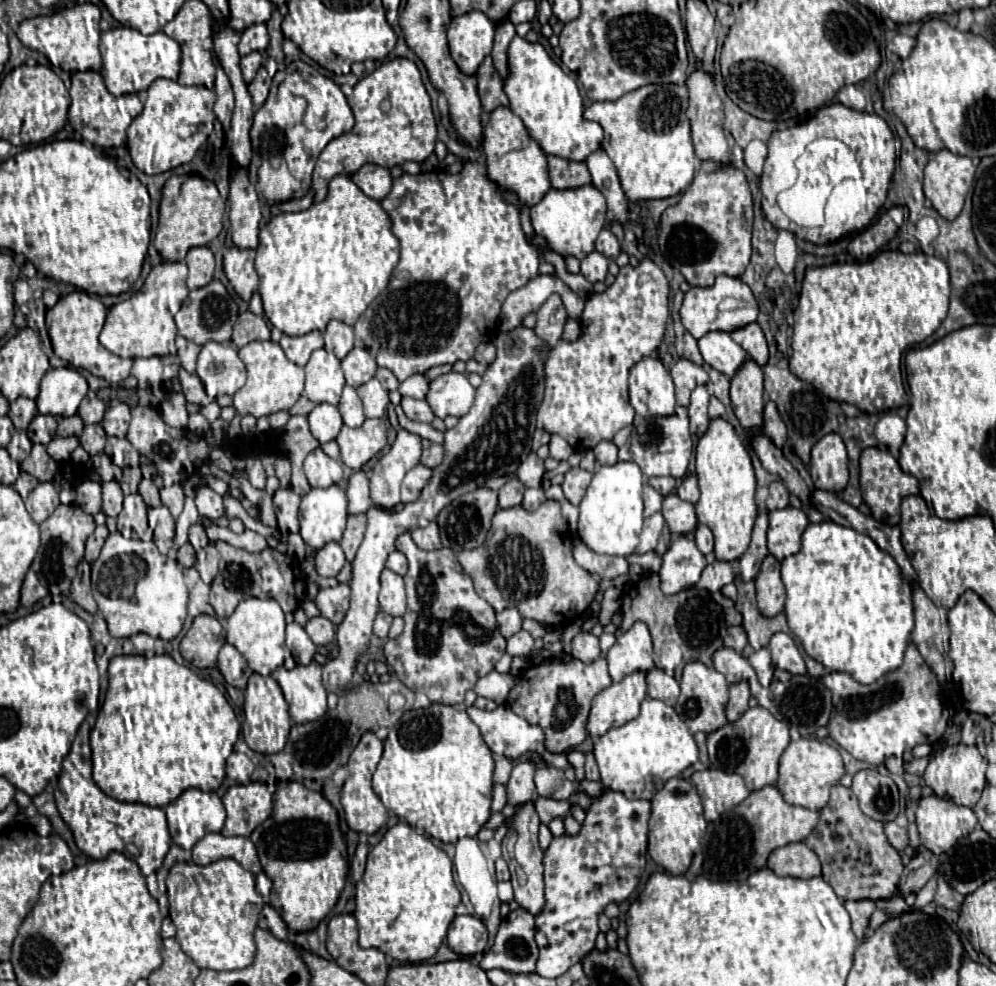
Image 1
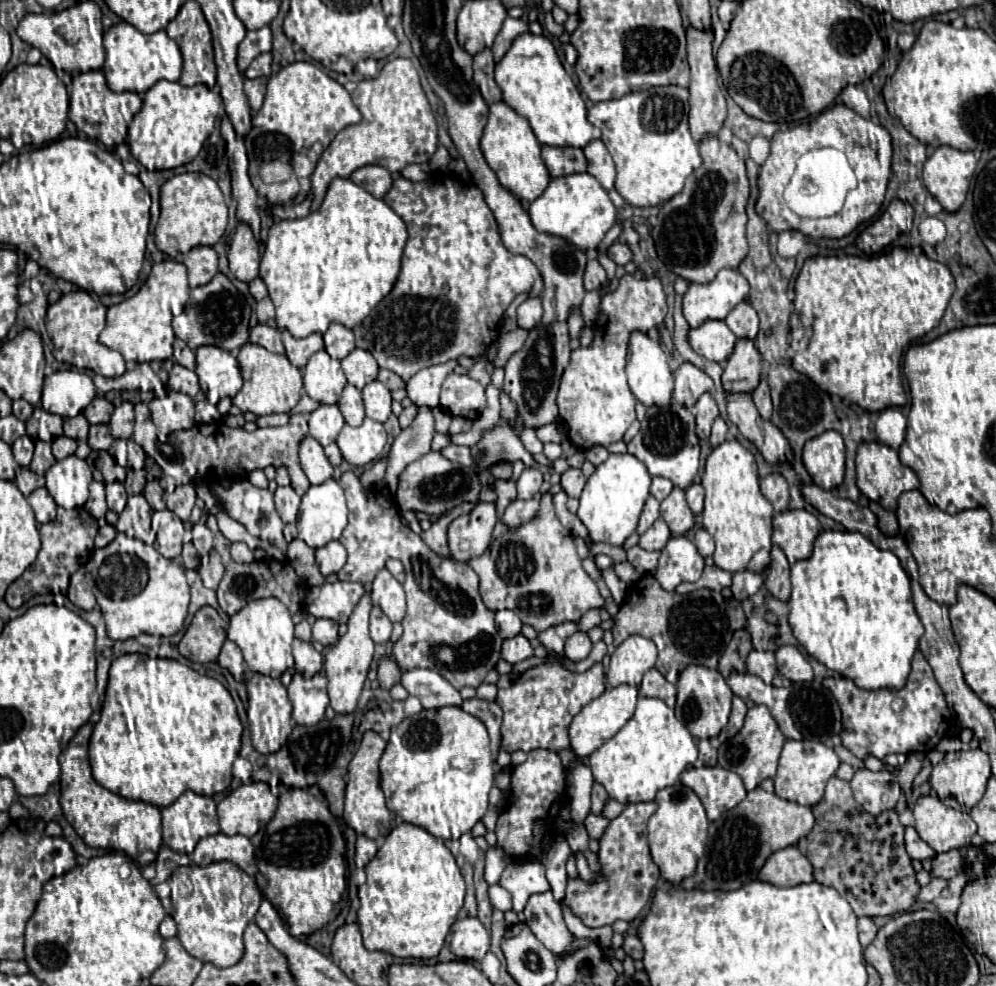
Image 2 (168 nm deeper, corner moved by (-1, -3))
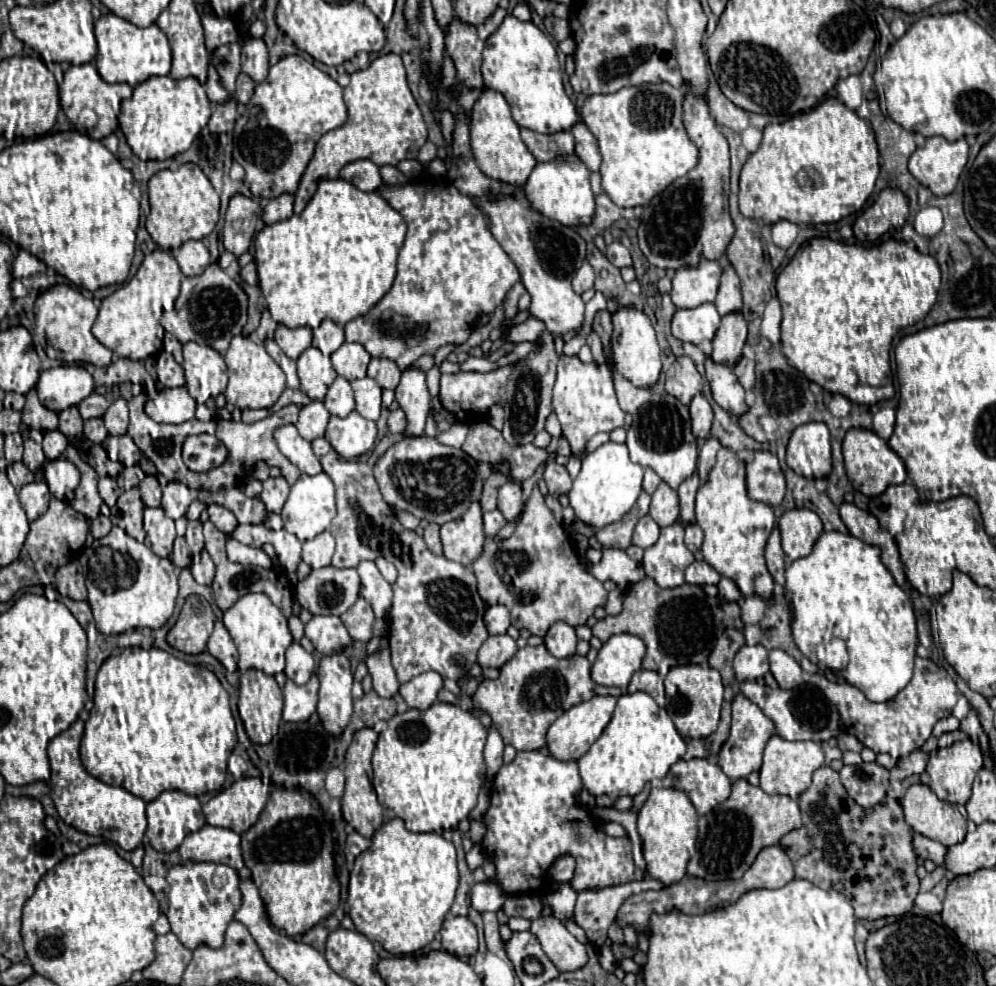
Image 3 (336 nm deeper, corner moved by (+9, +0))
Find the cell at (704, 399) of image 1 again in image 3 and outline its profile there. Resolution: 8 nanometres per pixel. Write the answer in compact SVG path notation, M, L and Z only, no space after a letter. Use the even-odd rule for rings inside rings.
M697 394L691 402L691 420L693 420L693 434L697 438L709 438L711 422L713 422L713 408L705 400L703 394Z

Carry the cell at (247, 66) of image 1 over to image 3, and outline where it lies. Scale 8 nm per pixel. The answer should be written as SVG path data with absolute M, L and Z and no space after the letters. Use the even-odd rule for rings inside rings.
M245 40L241 44L241 60L243 60L243 72L251 76L257 84L265 80L269 72L269 60L267 60L267 46L263 40Z

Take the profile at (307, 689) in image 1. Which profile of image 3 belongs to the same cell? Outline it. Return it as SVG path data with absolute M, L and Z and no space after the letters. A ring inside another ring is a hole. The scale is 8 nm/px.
M311 676L311 680L305 686L297 686L295 682L287 680L283 688L283 696L285 696L283 720L285 722L307 722L317 706L317 692L319 692L317 676Z

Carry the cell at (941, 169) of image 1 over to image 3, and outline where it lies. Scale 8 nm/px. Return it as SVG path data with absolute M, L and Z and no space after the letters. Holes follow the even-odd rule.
M931 136L925 140L925 146L911 154L909 172L935 196L947 196L955 190L967 156L969 146L963 138L947 142L943 136Z

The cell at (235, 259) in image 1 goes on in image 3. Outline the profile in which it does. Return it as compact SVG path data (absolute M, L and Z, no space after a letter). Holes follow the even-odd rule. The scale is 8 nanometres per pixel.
M235 194L229 200L229 208L225 214L225 226L223 226L225 250L233 252L235 256L247 252L259 216L261 216L261 206L255 198Z

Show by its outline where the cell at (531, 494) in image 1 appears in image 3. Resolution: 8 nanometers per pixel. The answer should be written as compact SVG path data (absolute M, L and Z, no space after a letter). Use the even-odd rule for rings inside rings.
M491 510L491 512L483 512L483 530L487 536L495 536L503 526L505 526L505 518L499 510Z

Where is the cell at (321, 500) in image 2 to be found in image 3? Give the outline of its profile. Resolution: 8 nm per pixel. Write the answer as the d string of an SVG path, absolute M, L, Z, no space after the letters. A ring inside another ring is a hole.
M321 472L317 476L305 476L303 474L291 486L289 498L281 510L285 530L295 534L299 540L311 540L317 534L325 532L329 528L333 516L335 516L335 488L333 488L333 482L329 480L329 476L325 476L325 472Z

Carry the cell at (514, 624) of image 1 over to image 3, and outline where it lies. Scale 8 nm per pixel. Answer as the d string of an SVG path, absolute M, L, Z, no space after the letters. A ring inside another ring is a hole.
M489 606L485 612L485 626L489 634L505 634L511 626L509 610L505 606Z

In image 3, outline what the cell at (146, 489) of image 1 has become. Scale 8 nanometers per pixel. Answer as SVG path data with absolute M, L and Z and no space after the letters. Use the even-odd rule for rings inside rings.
M145 476L145 480L139 484L139 490L145 506L161 506L161 486L155 476Z

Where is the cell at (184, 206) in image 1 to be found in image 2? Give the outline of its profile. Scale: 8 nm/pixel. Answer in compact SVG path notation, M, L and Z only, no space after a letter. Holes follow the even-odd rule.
M203 173L171 177L161 187L161 219L155 229L157 249L169 257L187 253L197 245L215 245L227 227L227 205L217 183Z

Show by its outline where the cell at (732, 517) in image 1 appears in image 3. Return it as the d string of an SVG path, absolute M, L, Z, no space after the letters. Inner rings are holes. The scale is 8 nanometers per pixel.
M729 448L719 450L717 464L709 474L707 484L703 484L697 490L695 516L697 516L697 524L705 532L705 540L701 548L705 562L709 562L721 576L731 578L743 596L759 594L763 600L771 600L773 576L769 580L769 570L765 566L763 550L771 530L775 528L775 522L773 522L775 514L769 504L755 502L747 496L745 464L739 460L739 456L733 450ZM731 460L739 468L735 474L725 472L725 464Z

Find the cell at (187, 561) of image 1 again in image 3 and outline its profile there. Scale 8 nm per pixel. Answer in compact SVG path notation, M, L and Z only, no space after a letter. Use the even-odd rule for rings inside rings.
M176 537L171 554L171 561L176 567L186 568L190 566L191 557L188 544L184 537Z

